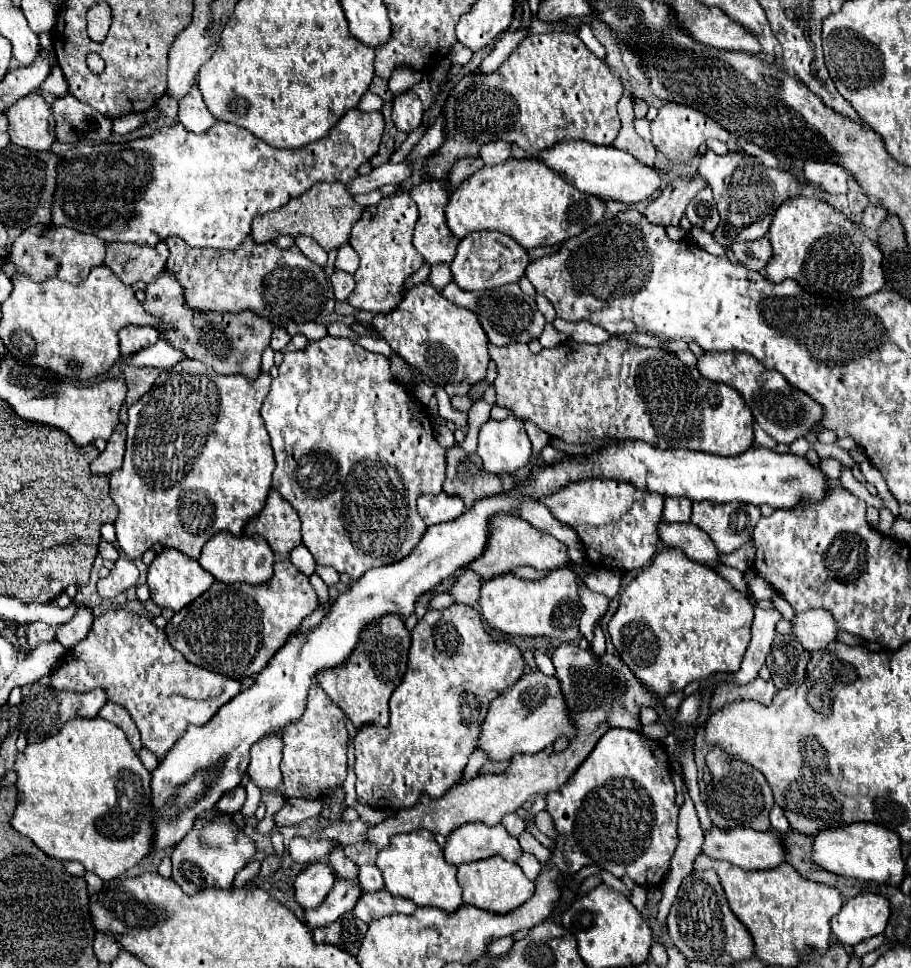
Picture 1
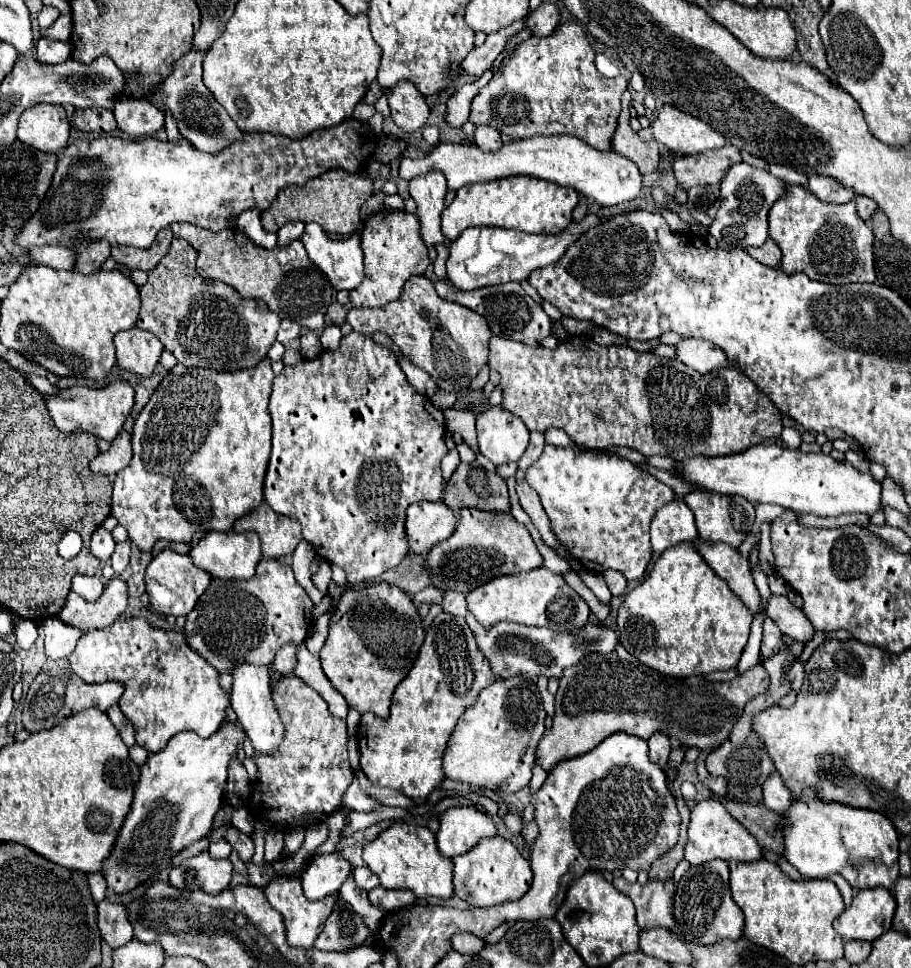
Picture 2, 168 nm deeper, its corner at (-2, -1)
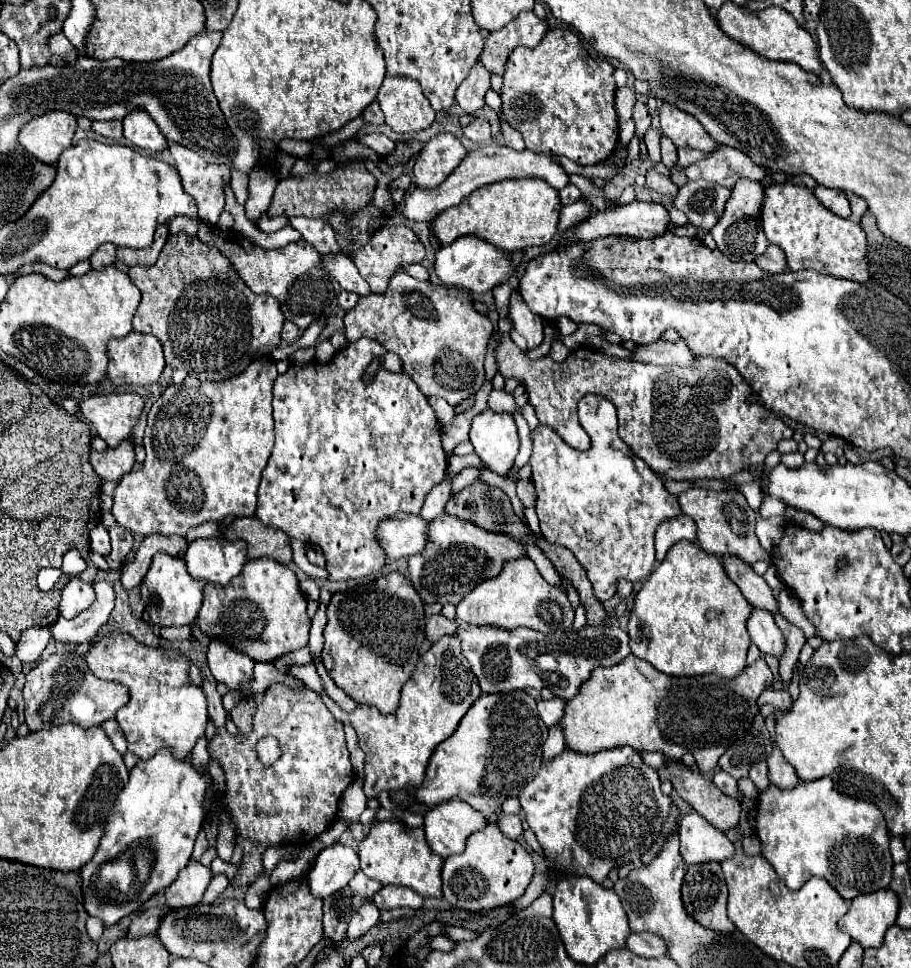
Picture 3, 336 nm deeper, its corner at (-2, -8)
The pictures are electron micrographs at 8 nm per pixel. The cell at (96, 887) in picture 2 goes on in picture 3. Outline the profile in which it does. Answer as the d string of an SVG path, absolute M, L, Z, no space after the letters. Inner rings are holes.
M89 918L87 920L87 934L93 942L99 942L99 938L103 934L103 922L99 918Z

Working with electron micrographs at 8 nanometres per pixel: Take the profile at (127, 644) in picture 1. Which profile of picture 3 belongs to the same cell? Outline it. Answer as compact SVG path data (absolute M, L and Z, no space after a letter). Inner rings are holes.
M113 632L93 642L87 652L87 662L93 674L125 684L131 692L129 704L117 710L117 724L125 734L131 754L141 760L155 756L161 748L169 748L177 760L191 754L197 738L205 732L209 714L201 686L193 686L187 678L189 658L179 652L149 648L125 632Z

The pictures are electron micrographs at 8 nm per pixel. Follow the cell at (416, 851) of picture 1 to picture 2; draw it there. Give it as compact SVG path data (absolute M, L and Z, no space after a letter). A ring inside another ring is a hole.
M395 823L363 849L363 861L379 877L385 889L409 889L417 899L453 897L453 861L437 849L435 835L415 823Z

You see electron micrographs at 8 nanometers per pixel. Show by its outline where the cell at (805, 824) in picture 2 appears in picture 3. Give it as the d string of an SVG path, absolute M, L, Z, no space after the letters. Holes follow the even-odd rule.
M829 776L811 782L799 780L791 790L777 786L763 790L757 798L755 832L761 840L761 854L769 860L769 864L789 890L799 890L811 876L825 878L847 902L859 894L889 888L893 860L889 852L889 830L885 826L881 810L867 800L857 800L841 794Z

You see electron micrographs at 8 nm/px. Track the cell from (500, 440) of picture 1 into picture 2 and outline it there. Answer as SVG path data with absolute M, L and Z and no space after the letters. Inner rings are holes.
M499 405L489 407L477 415L477 443L493 465L519 461L529 443L529 429L519 417Z

